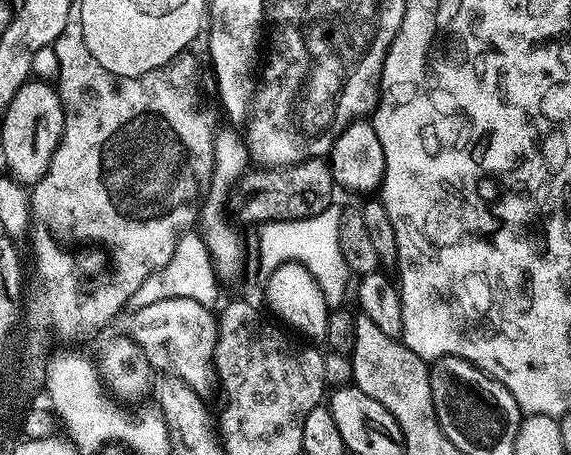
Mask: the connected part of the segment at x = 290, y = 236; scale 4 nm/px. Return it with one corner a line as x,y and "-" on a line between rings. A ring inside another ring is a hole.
333,201
325,209
325,213
317,213
317,217
308,219
282,219
262,224
259,231
259,263
264,272
276,271
282,263
300,263
305,265
317,281
321,293
325,297
331,311
344,310
347,299
347,286
353,283
349,265
345,265
345,257
341,257
339,244
339,226
344,208

